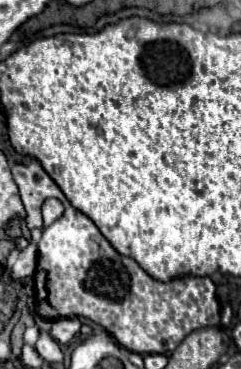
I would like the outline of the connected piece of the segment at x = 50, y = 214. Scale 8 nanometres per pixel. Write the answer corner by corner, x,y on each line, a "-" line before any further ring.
47,198
42,205
43,226
53,224
63,214
63,204
57,198

